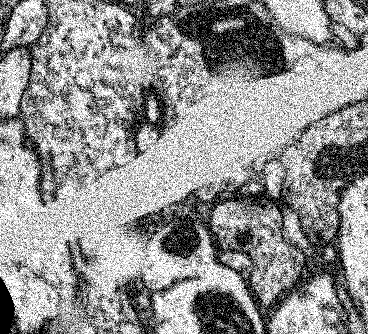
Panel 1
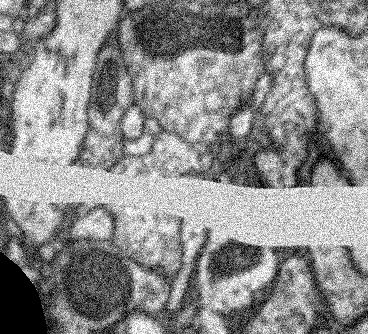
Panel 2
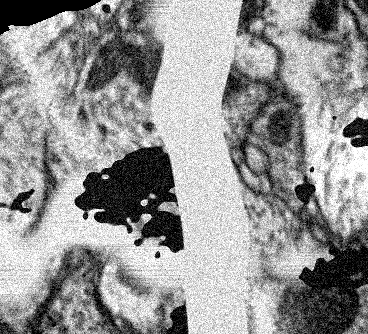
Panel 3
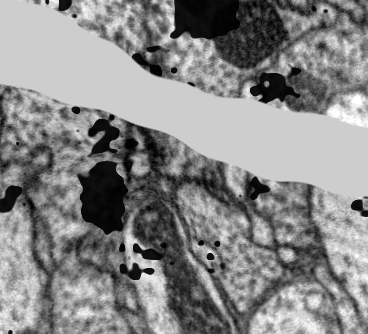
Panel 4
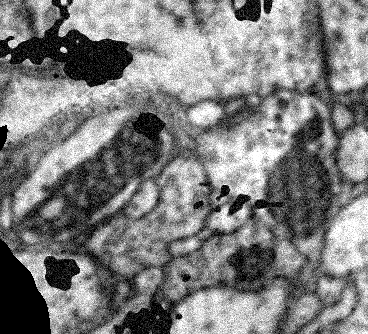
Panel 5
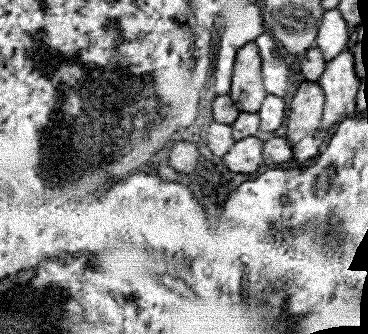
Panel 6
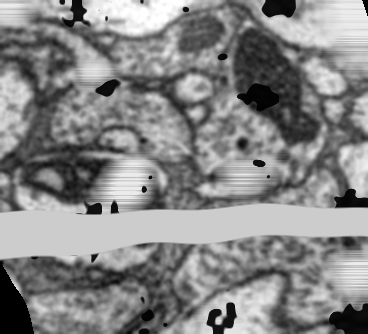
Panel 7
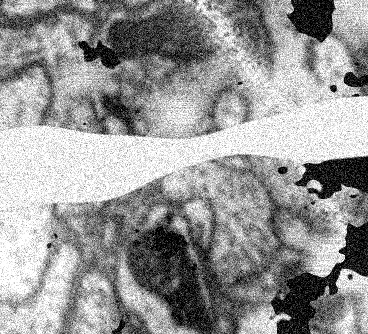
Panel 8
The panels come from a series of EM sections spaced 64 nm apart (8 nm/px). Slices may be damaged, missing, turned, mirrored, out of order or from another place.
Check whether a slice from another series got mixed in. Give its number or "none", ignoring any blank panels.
6

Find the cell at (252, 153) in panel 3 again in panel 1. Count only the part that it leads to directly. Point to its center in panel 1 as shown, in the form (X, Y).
(274, 177)

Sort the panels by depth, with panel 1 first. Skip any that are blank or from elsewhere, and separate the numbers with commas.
1, 4, 5, 7, 8, 2, 3

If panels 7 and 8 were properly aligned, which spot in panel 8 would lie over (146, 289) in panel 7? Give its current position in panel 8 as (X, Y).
(95, 272)

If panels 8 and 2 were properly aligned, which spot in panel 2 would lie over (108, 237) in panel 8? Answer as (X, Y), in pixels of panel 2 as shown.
(280, 175)

